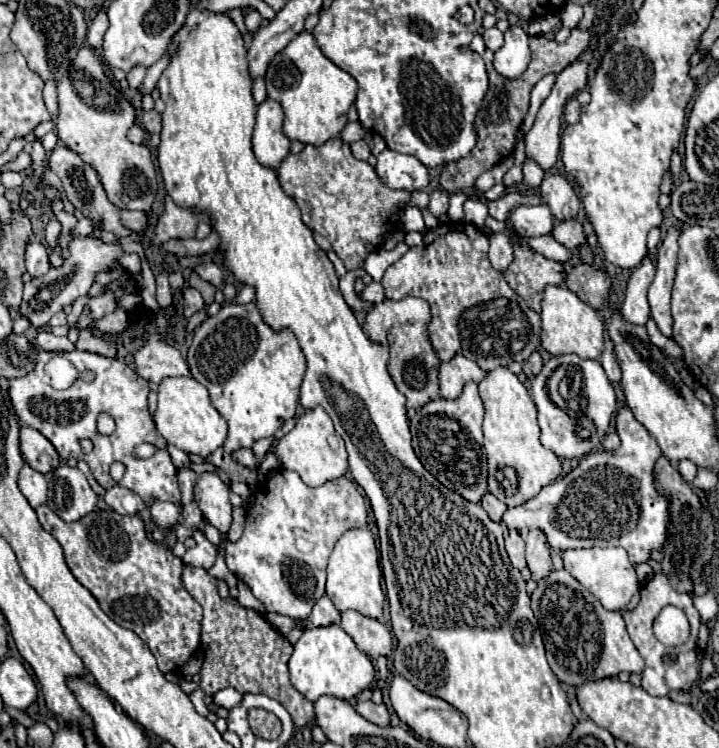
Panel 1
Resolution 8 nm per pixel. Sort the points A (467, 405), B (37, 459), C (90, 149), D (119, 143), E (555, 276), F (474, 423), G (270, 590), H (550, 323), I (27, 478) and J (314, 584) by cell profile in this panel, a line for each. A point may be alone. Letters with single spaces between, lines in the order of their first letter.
A F
B
C D
E
G J
H
I

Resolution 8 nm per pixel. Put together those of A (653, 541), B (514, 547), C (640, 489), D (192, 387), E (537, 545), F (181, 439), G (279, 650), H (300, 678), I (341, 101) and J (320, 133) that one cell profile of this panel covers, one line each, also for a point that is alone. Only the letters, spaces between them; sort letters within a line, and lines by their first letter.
A C
B
D F
E
G
H
I J

